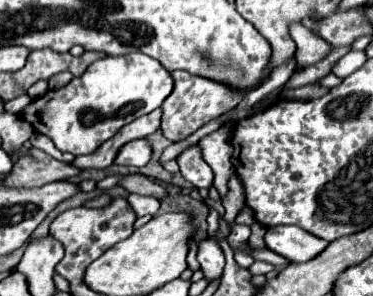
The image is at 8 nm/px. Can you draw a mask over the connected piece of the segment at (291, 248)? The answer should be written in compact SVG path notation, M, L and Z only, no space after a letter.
M293 225L269 227L265 243L271 251L289 259L291 263L305 263L317 257L329 243Z

